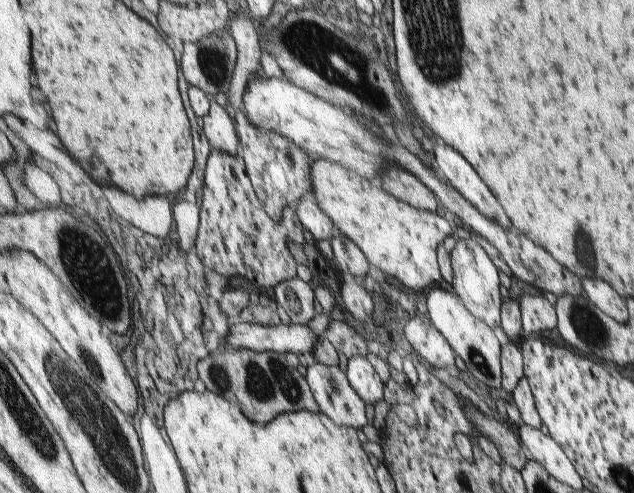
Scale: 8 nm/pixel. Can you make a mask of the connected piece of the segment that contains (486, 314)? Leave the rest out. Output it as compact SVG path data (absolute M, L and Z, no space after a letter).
M470 237L455 238L455 246L450 252L452 268L452 288L463 307L476 319L482 321L489 328L497 328L501 324L502 300L499 295L499 278L497 269L483 252L483 249Z

